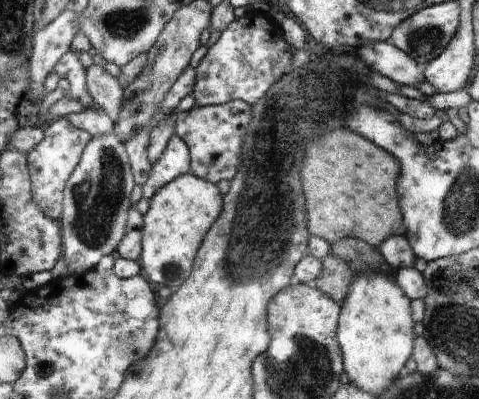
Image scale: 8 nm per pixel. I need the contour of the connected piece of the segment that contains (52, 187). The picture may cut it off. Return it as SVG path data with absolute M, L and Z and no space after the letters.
M66 117L52 120L43 127L42 141L28 154L28 166L32 174L33 197L44 213L58 220L64 211L64 191L72 173L84 155L85 145L92 140L86 130L78 129Z

